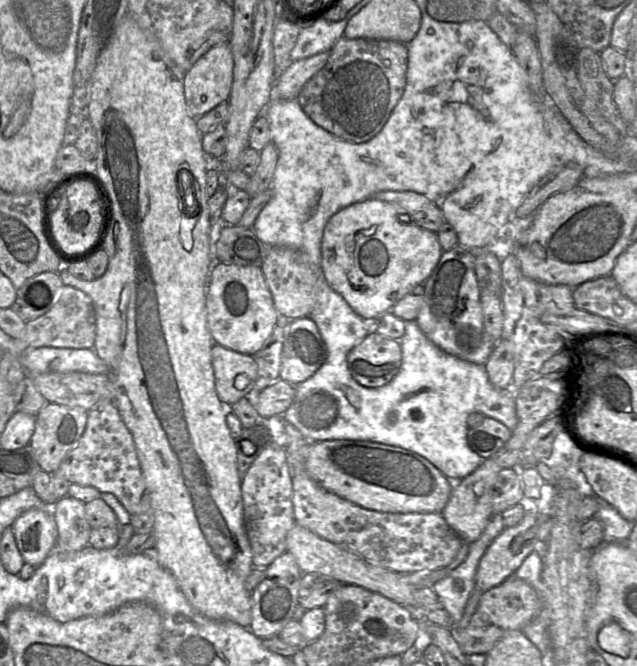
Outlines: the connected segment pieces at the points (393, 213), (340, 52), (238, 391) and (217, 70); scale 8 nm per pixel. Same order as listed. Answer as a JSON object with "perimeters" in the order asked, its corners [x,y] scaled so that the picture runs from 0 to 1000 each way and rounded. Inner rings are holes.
{"perimeters":[[[[590,297],[529,317],[510,338],[504,402],[518,431],[567,476],[587,480],[651,429],[664,426],[688,396],[695,375],[684,348],[658,341],[625,306]]],[[[529,60],[510,99],[485,119],[466,144],[482,174],[521,203],[570,215],[597,198],[630,149],[641,102],[639,68],[612,60]]],[[[336,518],[331,533],[341,595],[350,608],[361,611],[397,584],[403,545],[396,533],[347,518]]],[[[359,63],[330,72],[290,110],[289,144],[297,170],[311,177],[359,149],[366,125],[366,83]]]]}

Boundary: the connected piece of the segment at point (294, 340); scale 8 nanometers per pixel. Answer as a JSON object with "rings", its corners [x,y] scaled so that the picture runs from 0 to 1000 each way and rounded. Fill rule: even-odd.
{"rings":[[[487,474],[451,482],[440,569],[460,578],[474,575],[493,563],[512,536],[510,515]]]}

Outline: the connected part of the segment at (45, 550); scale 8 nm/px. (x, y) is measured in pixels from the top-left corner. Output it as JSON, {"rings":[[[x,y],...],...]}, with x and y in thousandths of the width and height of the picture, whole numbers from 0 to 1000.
{"rings":[[[78,761],[78,767],[47,764],[38,769],[22,782],[22,785],[19,787],[19,796],[22,800],[27,821],[35,833],[38,844],[50,848],[55,853],[69,844],[69,841],[74,838],[74,835],[78,832],[78,829],[89,815],[91,794],[82,773],[82,761]]]}

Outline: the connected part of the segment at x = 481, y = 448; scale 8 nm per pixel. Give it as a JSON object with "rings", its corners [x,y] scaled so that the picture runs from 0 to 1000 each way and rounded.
{"rings":[[[761,626],[750,640],[735,643],[733,665],[743,679],[765,689],[790,673],[802,652],[785,632]]]}

